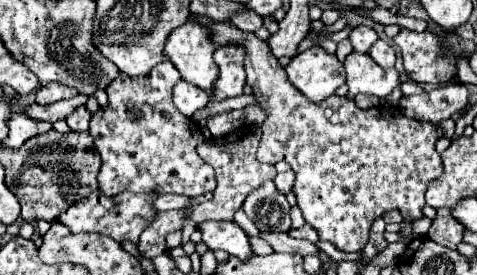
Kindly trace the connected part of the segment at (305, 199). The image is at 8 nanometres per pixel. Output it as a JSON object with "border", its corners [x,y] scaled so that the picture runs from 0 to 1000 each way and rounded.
{"border":[[[434,58],[417,65],[442,95],[451,160],[514,160],[518,305],[526,313],[530,349],[539,356],[539,385],[547,385],[560,415],[547,458],[551,487],[539,545],[539,582],[551,596],[577,596],[585,582],[597,582],[610,604],[610,618],[618,625],[614,698],[623,713],[623,749],[635,771],[644,815],[669,844],[673,873],[702,887],[719,916],[753,916],[774,880],[782,800],[799,793],[807,771],[832,764],[849,807],[866,807],[887,785],[895,676],[916,655],[929,618],[925,567],[912,545],[912,451],[857,436],[836,393],[820,385],[786,385],[774,400],[757,400],[744,364],[711,356],[702,342],[673,364],[669,378],[644,371],[639,349],[631,349],[631,335],[623,335],[623,320],[614,320],[614,305],[602,291],[597,247],[585,233],[585,218],[572,218],[560,153],[543,145],[535,124],[488,102],[488,87],[459,87]]]}

